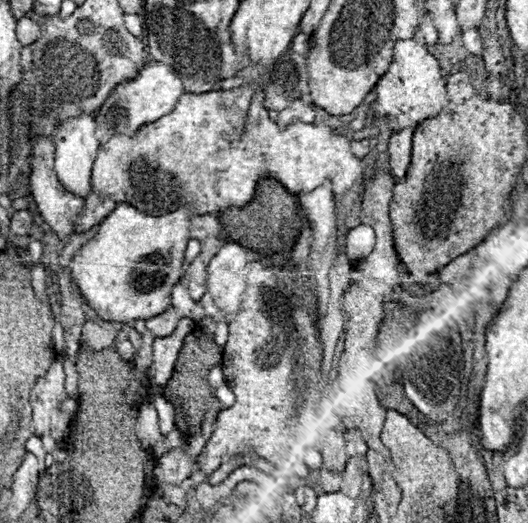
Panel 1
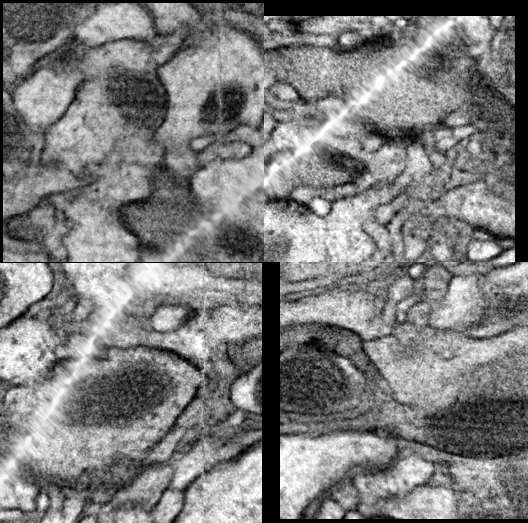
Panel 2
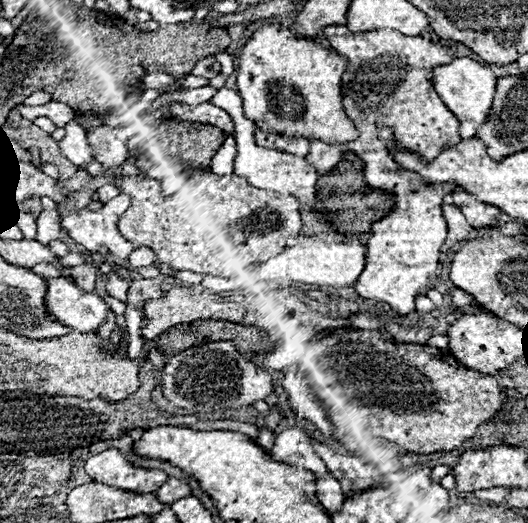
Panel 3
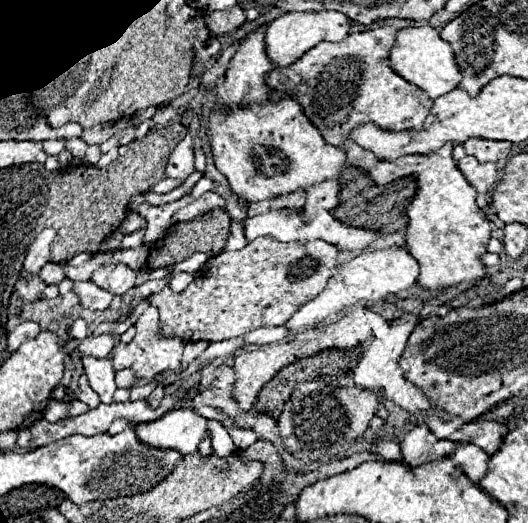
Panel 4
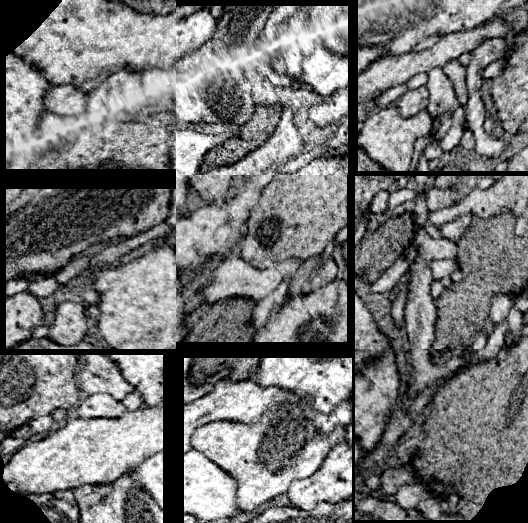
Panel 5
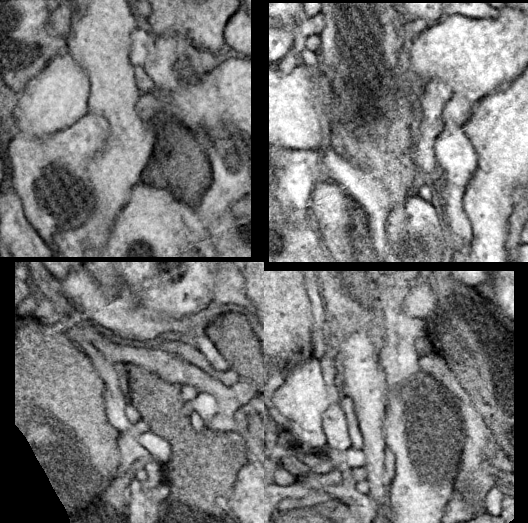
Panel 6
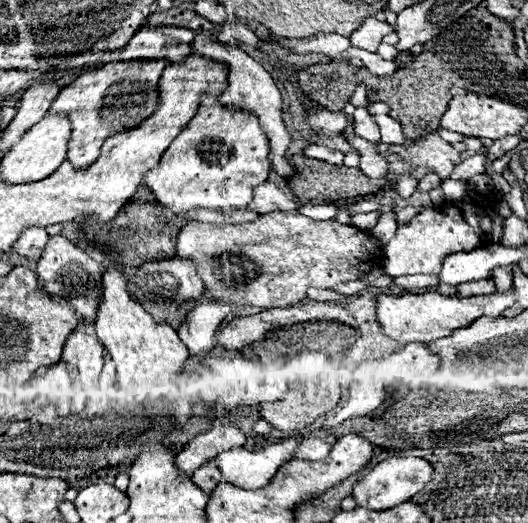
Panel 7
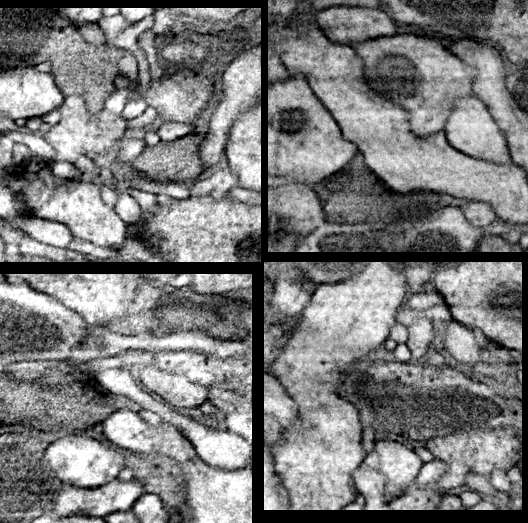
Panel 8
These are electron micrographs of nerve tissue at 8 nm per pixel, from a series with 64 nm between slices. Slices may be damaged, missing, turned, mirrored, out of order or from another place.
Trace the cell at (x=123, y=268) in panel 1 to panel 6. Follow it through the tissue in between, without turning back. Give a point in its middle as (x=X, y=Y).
(x=171, y=268)

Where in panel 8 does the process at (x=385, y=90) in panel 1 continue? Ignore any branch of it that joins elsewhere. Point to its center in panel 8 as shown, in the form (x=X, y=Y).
(x=461, y=345)

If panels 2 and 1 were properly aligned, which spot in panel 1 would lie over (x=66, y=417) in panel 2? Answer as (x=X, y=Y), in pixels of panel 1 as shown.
(x=465, y=145)

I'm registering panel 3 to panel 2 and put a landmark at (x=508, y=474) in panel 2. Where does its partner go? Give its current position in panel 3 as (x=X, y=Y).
(x=11, y=473)

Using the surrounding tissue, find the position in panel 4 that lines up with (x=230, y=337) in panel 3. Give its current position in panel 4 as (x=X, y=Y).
(x=317, y=374)

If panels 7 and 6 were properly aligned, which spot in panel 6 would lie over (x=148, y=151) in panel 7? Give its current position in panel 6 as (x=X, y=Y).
(x=116, y=194)

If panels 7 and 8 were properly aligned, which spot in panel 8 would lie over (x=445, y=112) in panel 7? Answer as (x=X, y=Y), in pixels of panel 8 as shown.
(x=57, y=90)

